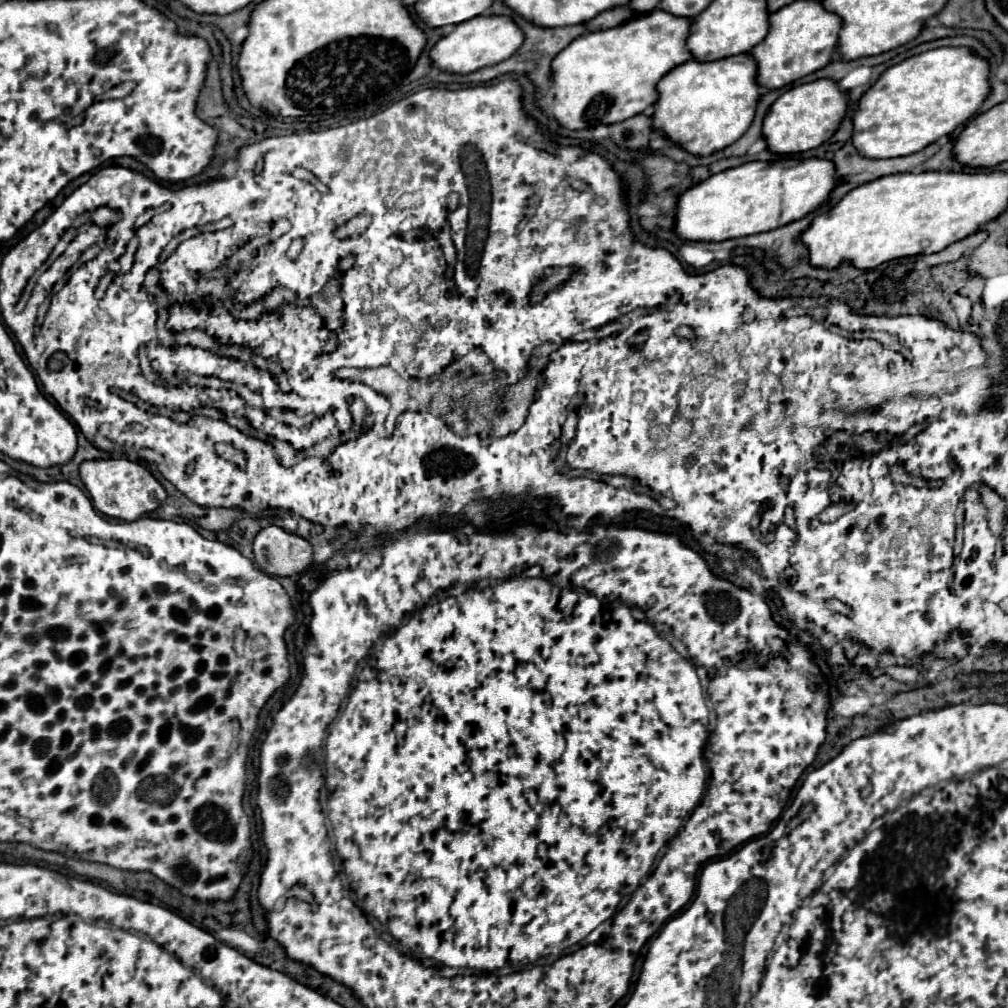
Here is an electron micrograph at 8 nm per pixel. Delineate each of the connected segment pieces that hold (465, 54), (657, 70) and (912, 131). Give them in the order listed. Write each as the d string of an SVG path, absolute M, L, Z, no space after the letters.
M478 15L474 19L468 19L466 23L460 23L454 27L450 35L440 39L434 49L430 51L430 59L434 67L448 71L448 73L472 73L488 65L496 65L510 55L524 43L522 29L516 25L512 17L506 15Z
M654 9L646 15L638 15L618 27L606 31L584 33L574 43L570 43L564 51L560 51L552 61L554 71L554 117L560 125L568 129L588 129L596 125L612 125L644 113L650 105L658 101L656 85L658 81L672 71L674 67L692 59L690 51L686 51L686 31L690 31L690 19L682 19L670 15L668 11Z
M938 47L908 57L906 61L884 71L884 75L880 75L880 79L862 95L860 107L854 113L854 147L858 149L860 155L872 159L902 157L922 151L922 147L928 147L936 139L950 135L956 127L960 127L978 113L984 99L992 91L988 73L990 73L988 61L968 47Z

